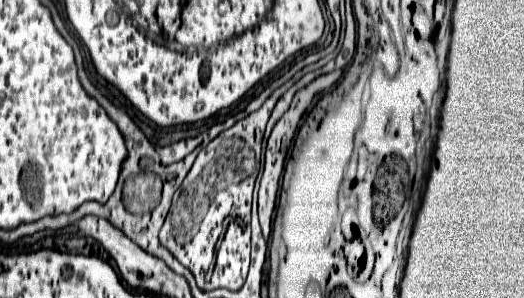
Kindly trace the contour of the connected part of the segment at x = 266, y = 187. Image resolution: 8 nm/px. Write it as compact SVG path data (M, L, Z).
M332 71L332 73L326 73L326 75L320 75L316 77L312 83L308 83L304 89L300 89L292 103L290 103L290 109L278 119L278 123L274 125L270 137L268 137L268 145L266 145L266 161L264 161L264 171L262 171L262 181L260 181L260 191L258 191L258 215L260 215L260 225L262 225L262 233L264 233L264 239L270 239L270 225L272 225L272 213L274 213L274 203L276 203L276 195L278 195L278 183L280 183L280 177L282 177L282 169L284 169L284 161L286 161L286 155L288 155L288 147L296 135L296 129L298 129L298 123L304 115L304 111L312 105L312 99L316 93L320 91L326 91L328 87L332 87L338 79L340 79L342 71Z

